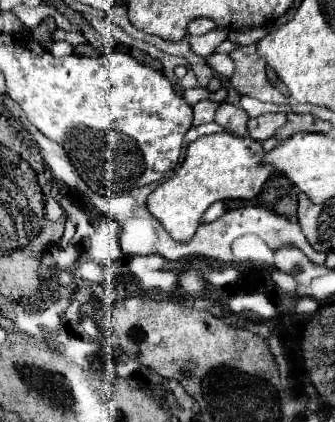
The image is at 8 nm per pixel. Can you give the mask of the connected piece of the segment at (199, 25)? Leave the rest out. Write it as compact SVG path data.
M199 17L199 19L191 19L187 23L187 33L189 35L203 35L203 33L207 33L211 29L215 29L215 23L211 19L201 19Z

